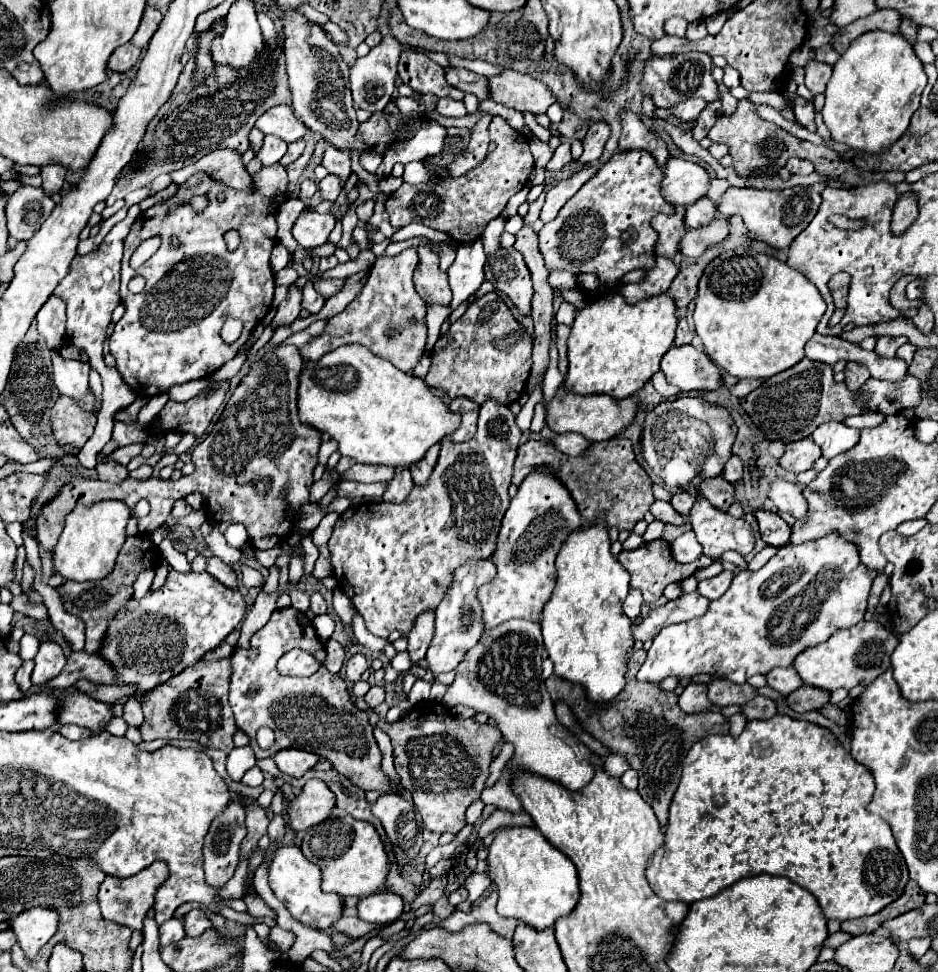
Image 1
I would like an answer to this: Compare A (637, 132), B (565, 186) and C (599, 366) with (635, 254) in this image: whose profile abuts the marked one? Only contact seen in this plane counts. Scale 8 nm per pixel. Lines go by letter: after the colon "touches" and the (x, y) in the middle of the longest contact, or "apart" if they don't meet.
A: touches (646, 151)
B: touches (572, 196)
C: touches (608, 292)

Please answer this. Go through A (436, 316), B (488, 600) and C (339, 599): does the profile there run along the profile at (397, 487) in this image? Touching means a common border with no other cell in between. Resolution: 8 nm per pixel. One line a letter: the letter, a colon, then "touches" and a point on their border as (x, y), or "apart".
A: apart
B: apart
C: apart

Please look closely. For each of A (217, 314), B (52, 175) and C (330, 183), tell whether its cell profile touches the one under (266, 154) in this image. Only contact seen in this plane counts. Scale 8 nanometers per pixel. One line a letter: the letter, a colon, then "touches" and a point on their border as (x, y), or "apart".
A: touches (272, 164)
B: apart
C: apart

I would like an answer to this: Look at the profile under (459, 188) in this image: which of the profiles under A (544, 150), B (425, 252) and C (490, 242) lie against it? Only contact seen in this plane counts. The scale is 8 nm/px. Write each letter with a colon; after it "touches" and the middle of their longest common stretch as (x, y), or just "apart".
A: touches (530, 151)
B: apart
C: touches (488, 223)

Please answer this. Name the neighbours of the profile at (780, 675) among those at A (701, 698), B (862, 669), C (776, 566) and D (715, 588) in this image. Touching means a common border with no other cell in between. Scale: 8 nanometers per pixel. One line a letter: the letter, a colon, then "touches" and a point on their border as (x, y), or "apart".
A: apart
B: touches (798, 677)
C: touches (777, 667)
D: apart

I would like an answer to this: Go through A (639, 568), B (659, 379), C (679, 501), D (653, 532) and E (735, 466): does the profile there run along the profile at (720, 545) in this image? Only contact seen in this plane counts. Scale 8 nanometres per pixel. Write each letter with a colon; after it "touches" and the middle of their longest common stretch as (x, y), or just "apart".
A: touches (708, 555)
B: apart
C: touches (692, 506)
D: apart
E: apart

